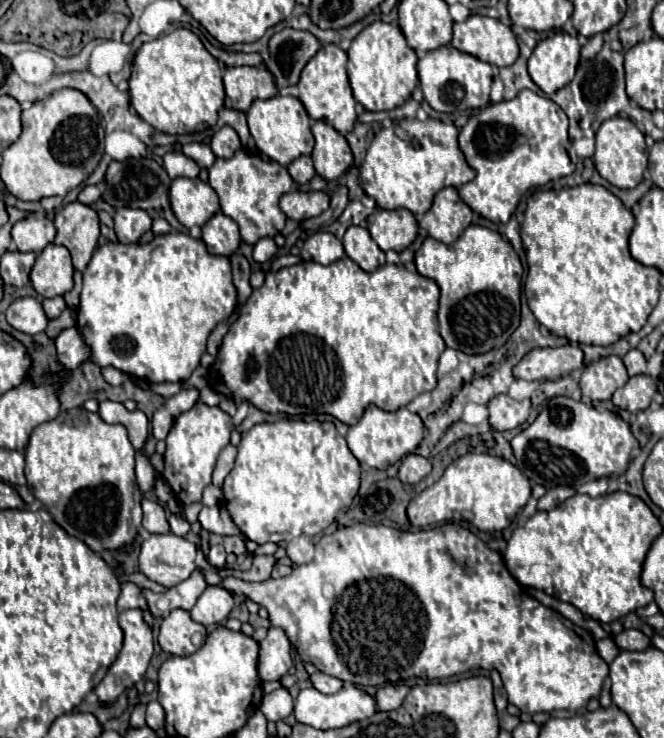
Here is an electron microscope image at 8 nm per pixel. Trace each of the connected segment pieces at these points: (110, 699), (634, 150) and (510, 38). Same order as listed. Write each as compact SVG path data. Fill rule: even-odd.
M124 610L118 618L120 622L120 628L124 632L124 648L122 652L118 654L116 662L108 668L108 674L104 676L104 680L94 688L96 696L98 696L98 702L100 704L106 704L106 706L112 706L122 694L124 690L132 688L136 682L140 682L146 674L146 668L150 664L150 658L152 658L152 650L154 650L154 642L152 642L152 630L148 628L148 624L144 622L142 618L142 612L140 610Z
M614 116L610 120L604 120L602 126L596 132L596 152L592 156L598 174L608 180L616 188L634 188L648 166L648 148L644 142L644 134L638 130L638 126L630 118Z
M478 14L454 24L452 46L498 68L510 66L518 58L518 42L514 32L500 20Z

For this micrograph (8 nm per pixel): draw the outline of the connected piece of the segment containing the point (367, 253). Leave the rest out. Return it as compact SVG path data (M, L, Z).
M350 226L342 238L342 244L348 258L352 258L366 272L372 272L386 264L384 252L378 248L372 236L368 236L368 230L362 226Z

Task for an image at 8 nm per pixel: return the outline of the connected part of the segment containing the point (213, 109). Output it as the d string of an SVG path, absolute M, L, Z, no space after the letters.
M178 28L162 38L142 44L134 56L130 102L138 116L158 132L183 135L202 132L214 126L218 110L224 106L224 96L218 60L204 48L200 38L186 28Z

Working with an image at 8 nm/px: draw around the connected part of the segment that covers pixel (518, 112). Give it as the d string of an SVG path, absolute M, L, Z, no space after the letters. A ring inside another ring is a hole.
M520 92L512 100L490 104L472 116L458 136L460 150L476 172L476 178L460 188L460 198L486 220L506 224L526 190L574 172L564 148L568 129L569 119L562 108L534 92Z

